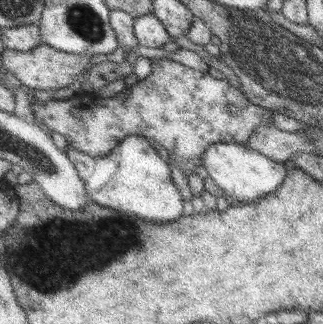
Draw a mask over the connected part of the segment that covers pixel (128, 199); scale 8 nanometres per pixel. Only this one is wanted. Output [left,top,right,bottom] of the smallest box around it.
[67,135,183,223]

